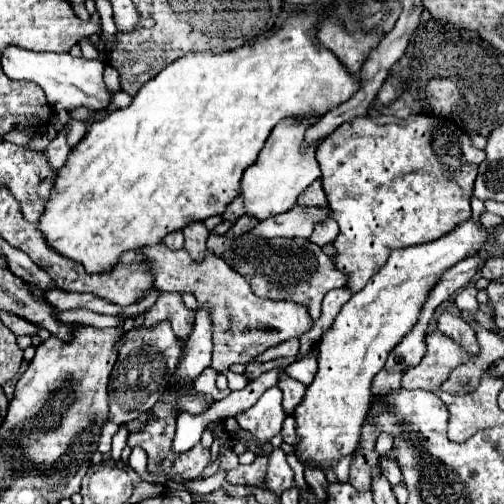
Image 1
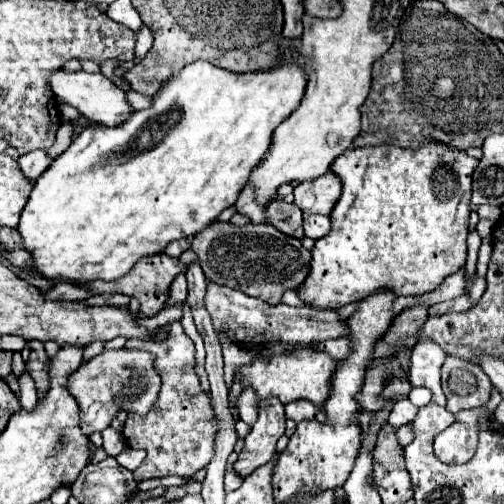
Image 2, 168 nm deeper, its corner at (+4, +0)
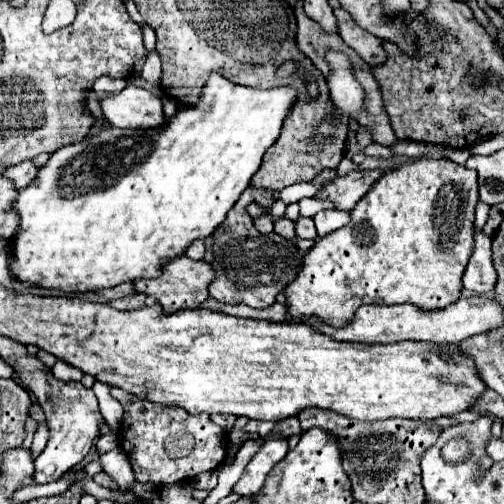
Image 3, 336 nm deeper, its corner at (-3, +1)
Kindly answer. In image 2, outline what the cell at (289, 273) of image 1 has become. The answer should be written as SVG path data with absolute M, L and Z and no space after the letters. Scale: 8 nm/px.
M215 220L205 230L195 234L191 248L199 256L201 268L205 270L205 278L209 282L217 282L217 284L241 290L241 292L245 292L245 294L249 294L253 298L259 298L259 300L263 300L267 304L279 304L281 294L285 290L297 290L303 284L303 280L307 278L307 274L309 274L311 252L301 246L301 240L279 232L271 224L247 224L247 226L239 228L239 226L233 226L231 222Z

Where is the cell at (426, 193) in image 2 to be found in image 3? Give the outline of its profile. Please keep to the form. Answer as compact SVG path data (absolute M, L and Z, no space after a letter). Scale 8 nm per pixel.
M414 159L402 163L398 169L386 171L372 187L370 191L356 203L356 207L350 211L350 223L322 239L316 241L316 245L304 255L304 269L300 269L300 277L288 285L284 291L288 297L288 313L298 317L298 315L312 315L318 317L330 325L344 325L344 321L352 319L352 313L362 305L362 303L374 303L374 305L396 305L396 303L414 303L424 309L436 309L450 305L460 297L462 291L462 275L468 265L468 259L474 251L474 209L478 203L478 185L476 185L476 171L466 169L464 165L458 165L450 159Z

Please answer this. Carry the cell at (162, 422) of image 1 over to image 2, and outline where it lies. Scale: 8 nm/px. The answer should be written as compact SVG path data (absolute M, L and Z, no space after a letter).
M181 322L169 324L171 332L167 340L127 340L127 348L147 350L155 354L155 370L161 376L161 390L153 410L141 418L139 414L129 414L123 426L123 436L127 446L143 448L147 452L143 464L133 472L137 482L149 478L161 478L167 474L191 476L201 470L213 458L213 446L219 432L217 418L211 410L209 396L199 386L199 376L195 372L195 346L193 340L183 332Z

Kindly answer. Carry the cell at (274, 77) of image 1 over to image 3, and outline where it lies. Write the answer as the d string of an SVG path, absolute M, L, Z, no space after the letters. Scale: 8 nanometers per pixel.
M212 71L206 85L202 87L198 103L178 109L170 119L166 119L166 123L162 127L138 129L138 131L122 131L122 129L106 127L90 139L84 139L80 143L66 145L64 149L58 149L56 153L52 153L50 161L44 167L40 167L36 183L22 189L18 193L16 203L14 203L14 207L20 215L20 225L18 225L18 233L14 235L14 259L10 261L10 273L28 285L60 289L66 293L96 291L96 289L104 289L104 287L114 287L124 281L134 281L140 277L156 277L162 263L166 263L172 257L182 255L194 239L210 237L212 231L226 219L226 213L238 201L242 191L250 185L252 175L260 169L262 155L280 137L282 123L284 123L288 111L294 107L296 95L298 95L298 91L290 85L274 87L274 89L252 89L252 87L236 85L236 83L228 81L226 77L222 77L220 73Z

